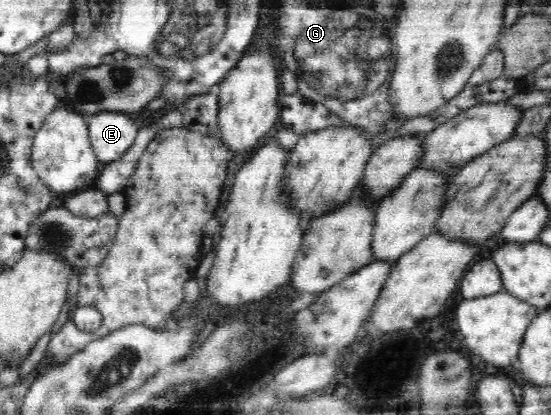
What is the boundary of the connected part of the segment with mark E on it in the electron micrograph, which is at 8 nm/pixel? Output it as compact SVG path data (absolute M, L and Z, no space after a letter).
M102 111L87 119L95 158L105 166L118 160L132 146L139 131L128 113Z

